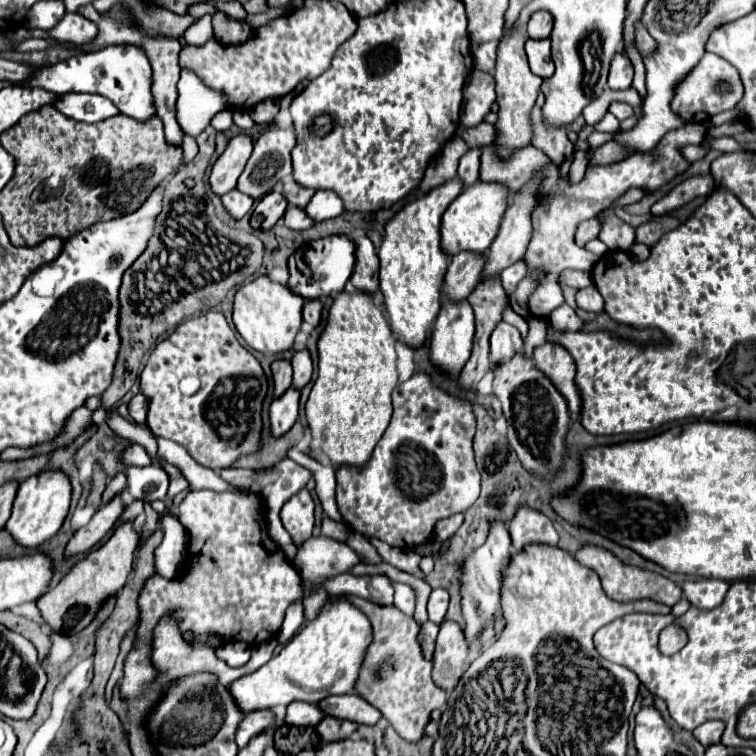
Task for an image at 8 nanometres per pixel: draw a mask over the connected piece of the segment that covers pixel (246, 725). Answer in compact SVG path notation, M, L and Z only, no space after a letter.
M255 710L251 714L245 714L245 718L239 722L239 732L235 732L235 742L239 748L247 746L247 742L261 730L273 726L277 722L275 714L271 710Z

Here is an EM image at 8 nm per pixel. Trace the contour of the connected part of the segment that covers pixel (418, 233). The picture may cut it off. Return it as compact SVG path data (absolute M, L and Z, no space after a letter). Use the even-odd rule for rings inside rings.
M445 182L423 198L405 204L403 210L385 224L383 244L378 250L379 289L385 296L385 308L391 316L393 330L397 332L399 340L413 350L425 344L427 332L431 330L441 308L439 286L443 284L443 270L447 270L447 266L451 264L451 254L445 254L441 248L439 224L441 214L459 196L461 190L461 182Z

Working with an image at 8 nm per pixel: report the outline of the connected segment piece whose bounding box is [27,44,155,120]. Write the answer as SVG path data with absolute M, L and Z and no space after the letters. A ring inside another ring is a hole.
M109 44L97 52L77 54L69 60L47 64L43 74L35 74L35 82L27 82L27 88L43 88L53 94L65 92L91 92L107 96L123 114L135 120L147 120L155 114L151 98L151 66L145 50L135 44Z

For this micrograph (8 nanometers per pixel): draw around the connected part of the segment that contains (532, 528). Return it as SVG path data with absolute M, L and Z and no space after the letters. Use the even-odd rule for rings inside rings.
M519 508L515 518L509 522L509 534L513 540L515 554L531 544L557 546L557 532L547 516L531 508Z

